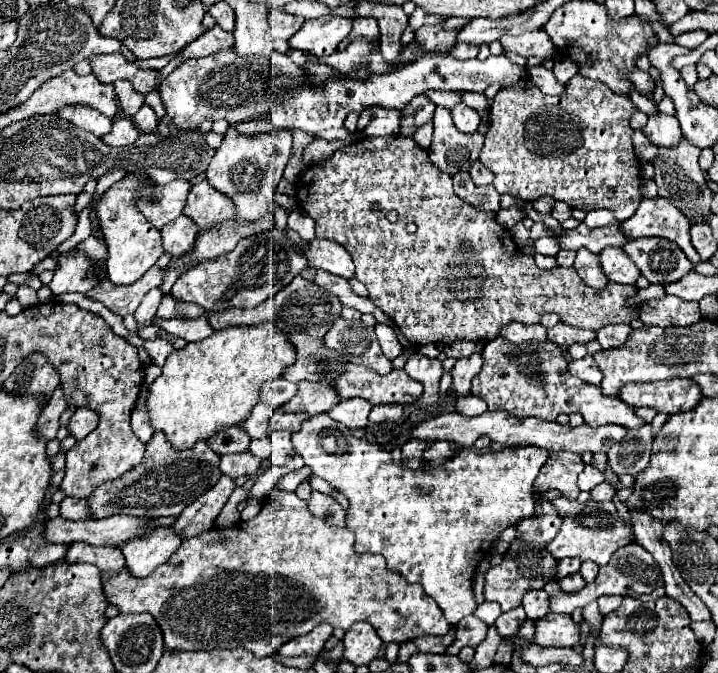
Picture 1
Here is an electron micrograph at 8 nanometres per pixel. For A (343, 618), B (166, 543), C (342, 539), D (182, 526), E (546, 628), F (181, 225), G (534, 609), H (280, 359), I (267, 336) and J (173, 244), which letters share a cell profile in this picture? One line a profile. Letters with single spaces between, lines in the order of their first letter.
A C
B
D
E
F J
G
H I

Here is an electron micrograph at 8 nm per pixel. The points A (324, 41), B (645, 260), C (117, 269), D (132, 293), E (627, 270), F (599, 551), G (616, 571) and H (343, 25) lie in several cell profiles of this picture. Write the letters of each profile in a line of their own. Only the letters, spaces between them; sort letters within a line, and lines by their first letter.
A H
B
C
D
E
F
G

